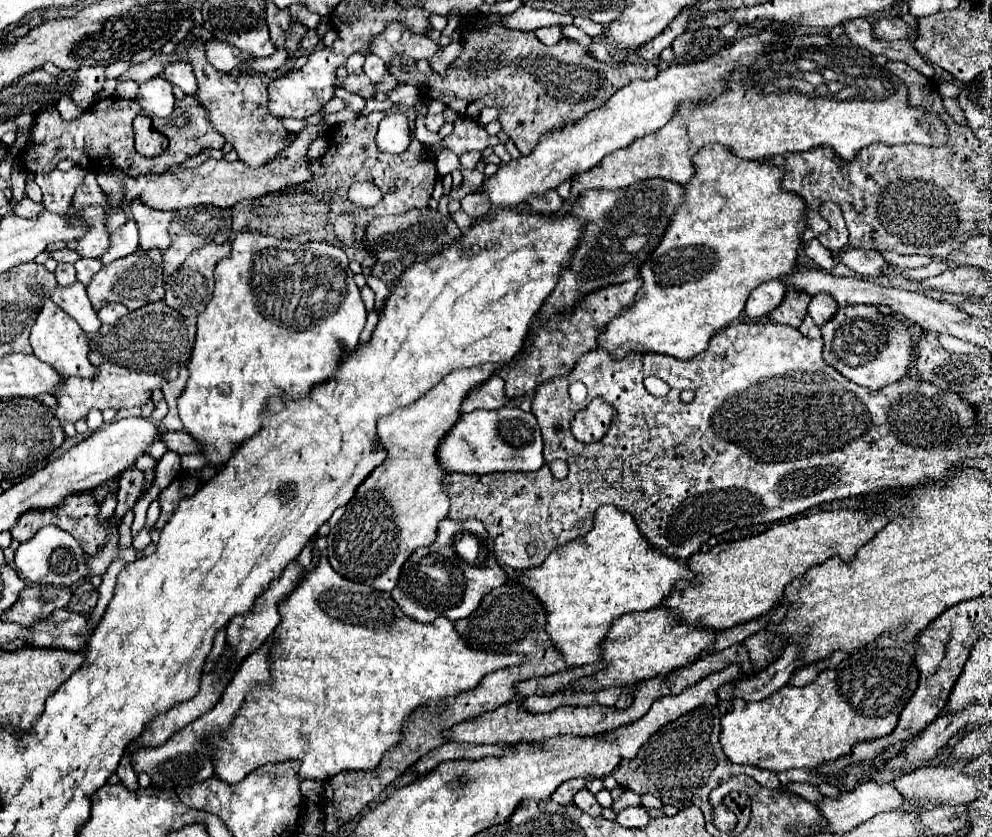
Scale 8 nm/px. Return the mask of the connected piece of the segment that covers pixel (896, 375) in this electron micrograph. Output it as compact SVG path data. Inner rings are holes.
M855 306L839 308L831 320L823 324L823 358L851 382L869 390L881 390L897 382L909 370L915 342L905 324L897 316L883 316L877 308Z

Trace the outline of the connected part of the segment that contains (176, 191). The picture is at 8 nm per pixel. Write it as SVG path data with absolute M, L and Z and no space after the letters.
M323 120L315 125L306 126L303 128L303 132L291 142L289 148L285 148L279 156L275 156L275 160L269 160L267 164L261 164L257 168L247 166L241 160L227 162L225 158L221 158L221 160L209 158L195 168L177 170L177 172L169 172L169 170L165 170L163 174L147 172L147 174L135 176L135 178L125 174L123 170L113 170L113 172L125 184L125 204L129 204L133 200L141 200L143 204L147 204L155 210L181 210L181 208L201 206L201 204L231 208L241 200L261 198L269 192L283 190L285 186L295 186L295 184L311 180L313 174L311 174L309 158L307 158L309 144L315 138L325 137L329 129L329 125Z

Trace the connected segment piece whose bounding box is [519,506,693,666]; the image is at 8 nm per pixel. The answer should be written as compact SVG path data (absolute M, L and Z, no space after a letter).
M599 506L593 518L593 528L585 536L555 548L547 560L543 560L543 564L533 566L519 576L519 584L529 588L541 600L547 612L545 630L567 666L585 666L597 662L601 658L601 642L611 628L611 622L627 612L641 612L661 606L663 598L671 594L671 588L677 580L693 580L691 570L687 570L685 564L651 548L651 544L647 544L647 540L641 536L635 520L629 514L619 512L615 506Z

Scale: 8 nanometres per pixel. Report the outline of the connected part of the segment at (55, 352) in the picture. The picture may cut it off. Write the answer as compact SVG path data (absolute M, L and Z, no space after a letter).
M35 284L35 286L29 286L29 292L31 294L41 294L41 308L39 308L39 314L37 314L37 320L31 328L31 348L33 348L33 354L51 364L61 376L81 376L81 378L93 378L97 368L93 368L93 364L87 360L87 336L85 332L79 328L79 324L75 324L75 320L71 320L71 316L67 316L55 302L47 300L43 296L43 286L41 284Z

